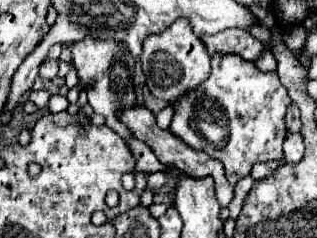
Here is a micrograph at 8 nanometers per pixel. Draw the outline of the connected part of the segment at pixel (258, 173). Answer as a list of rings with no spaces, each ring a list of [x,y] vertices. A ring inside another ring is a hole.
[[[282,160],[256,162],[256,164],[252,166],[252,172],[250,172],[250,176],[252,176],[254,180],[262,180],[262,178],[268,178],[268,176],[272,176],[272,174],[274,174],[274,170],[276,170],[280,164],[282,164]]]

